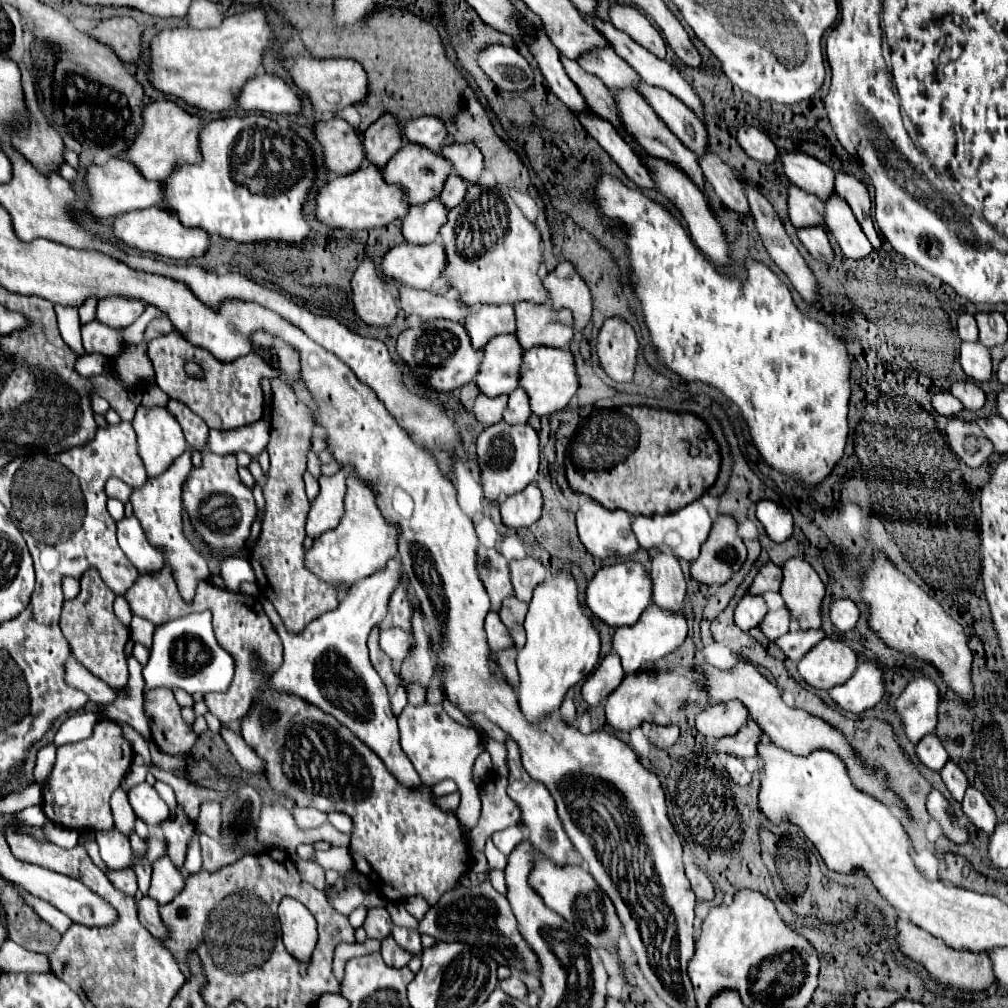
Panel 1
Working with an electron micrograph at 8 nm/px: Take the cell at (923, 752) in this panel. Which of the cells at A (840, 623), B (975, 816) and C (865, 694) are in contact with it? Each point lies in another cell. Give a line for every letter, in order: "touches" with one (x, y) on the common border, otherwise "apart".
A: apart
B: apart
C: apart

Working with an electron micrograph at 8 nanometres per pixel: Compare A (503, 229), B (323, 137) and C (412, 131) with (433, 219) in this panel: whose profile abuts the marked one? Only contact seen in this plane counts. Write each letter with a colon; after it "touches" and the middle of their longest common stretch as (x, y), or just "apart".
A: touches (442, 225)
B: apart
C: apart

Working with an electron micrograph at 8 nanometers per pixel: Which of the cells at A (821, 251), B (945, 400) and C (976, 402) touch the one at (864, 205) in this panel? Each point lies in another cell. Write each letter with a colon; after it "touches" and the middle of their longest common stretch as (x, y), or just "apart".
A: apart
B: apart
C: apart

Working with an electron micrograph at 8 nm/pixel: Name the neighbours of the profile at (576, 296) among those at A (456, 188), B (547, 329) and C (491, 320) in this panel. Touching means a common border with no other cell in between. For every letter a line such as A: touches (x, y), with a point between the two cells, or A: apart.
A: apart
B: touches (569, 311)
C: apart

